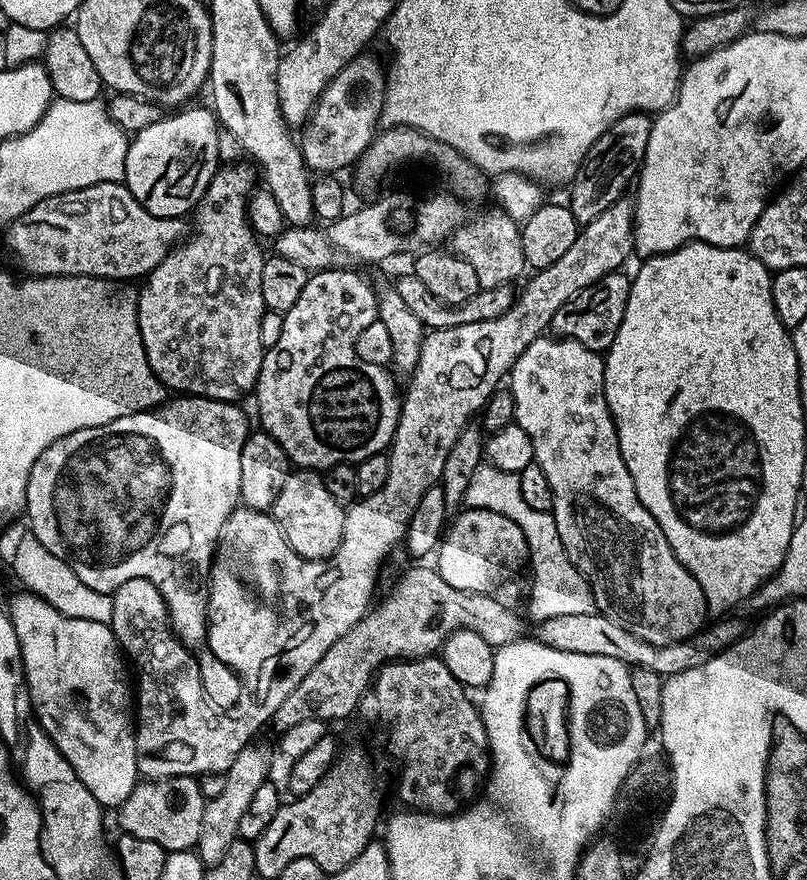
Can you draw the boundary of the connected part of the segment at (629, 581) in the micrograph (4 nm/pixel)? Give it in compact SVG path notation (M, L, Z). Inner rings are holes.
M545 334L538 337L534 342L530 342L530 346L526 346L526 350L522 350L522 354L516 359L512 367L511 380L510 391L515 412L514 423L521 427L532 439L534 463L546 474L546 482L550 482L550 490L552 491L551 514L554 522L557 523L559 537L562 538L562 544L565 547L566 554L569 555L570 562L584 576L587 591L590 593L591 599L592 596L596 599L595 607L598 611L606 618L618 622L618 626L630 630L630 634L638 634L638 638L655 644L673 644L700 631L705 623L706 601L704 591L702 586L698 586L698 582L686 570L686 566L682 566L682 562L674 554L670 542L666 542L666 534L662 534L662 526L658 526L658 522L654 522L650 510L646 510L646 506L642 506L642 502L634 490L634 478L630 478L630 470L626 470L626 462L622 458L618 446L616 424L612 420L608 403L604 397L604 356L586 346L582 346L574 339L553 338L551 335Z

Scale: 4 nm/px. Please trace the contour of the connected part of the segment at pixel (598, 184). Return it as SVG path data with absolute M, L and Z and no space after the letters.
M637 110L618 118L605 130L604 136L593 146L587 158L581 162L578 174L567 189L566 203L574 214L577 225L594 222L602 210L610 207L615 200L621 199L624 192L637 179L640 164L644 160L646 142L650 140L653 117L643 110Z

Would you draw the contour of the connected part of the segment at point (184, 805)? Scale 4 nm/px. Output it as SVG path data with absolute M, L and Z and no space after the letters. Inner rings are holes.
M175 776L169 780L141 779L130 798L120 804L119 831L125 836L158 842L158 846L162 846L167 853L192 850L198 842L198 830L202 830L205 803L200 781L195 776Z

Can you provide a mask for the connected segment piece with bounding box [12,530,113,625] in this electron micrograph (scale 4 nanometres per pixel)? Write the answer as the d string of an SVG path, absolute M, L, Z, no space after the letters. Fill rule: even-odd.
M28 530L17 542L12 554L12 570L20 580L20 586L25 590L41 597L45 602L54 606L63 616L84 618L87 621L102 622L109 625L113 616L111 595L94 591L73 572L69 561L54 557L33 533Z

